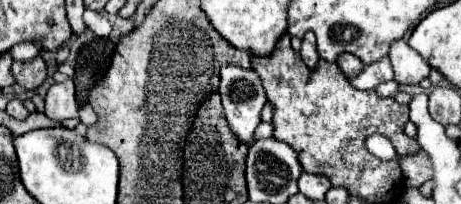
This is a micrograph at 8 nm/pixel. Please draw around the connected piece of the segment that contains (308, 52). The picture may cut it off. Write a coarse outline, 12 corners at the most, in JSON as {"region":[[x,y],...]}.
{"region":[[306,33],[300,57],[314,69],[318,65],[316,37]]}

